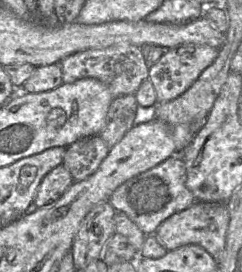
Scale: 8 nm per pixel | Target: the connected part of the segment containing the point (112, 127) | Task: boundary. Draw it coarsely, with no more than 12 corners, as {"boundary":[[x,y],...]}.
{"boundary":[[134,94],[112,101],[98,134],[110,148],[134,126]]}

